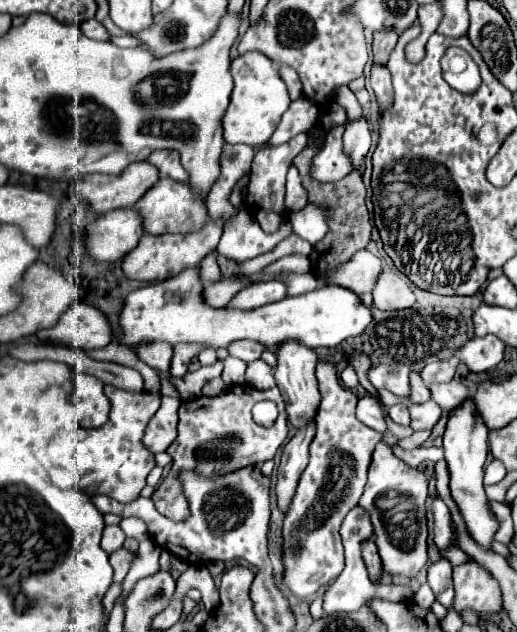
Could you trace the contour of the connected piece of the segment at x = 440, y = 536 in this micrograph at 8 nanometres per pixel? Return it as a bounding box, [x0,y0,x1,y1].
[433,498,453,550]

